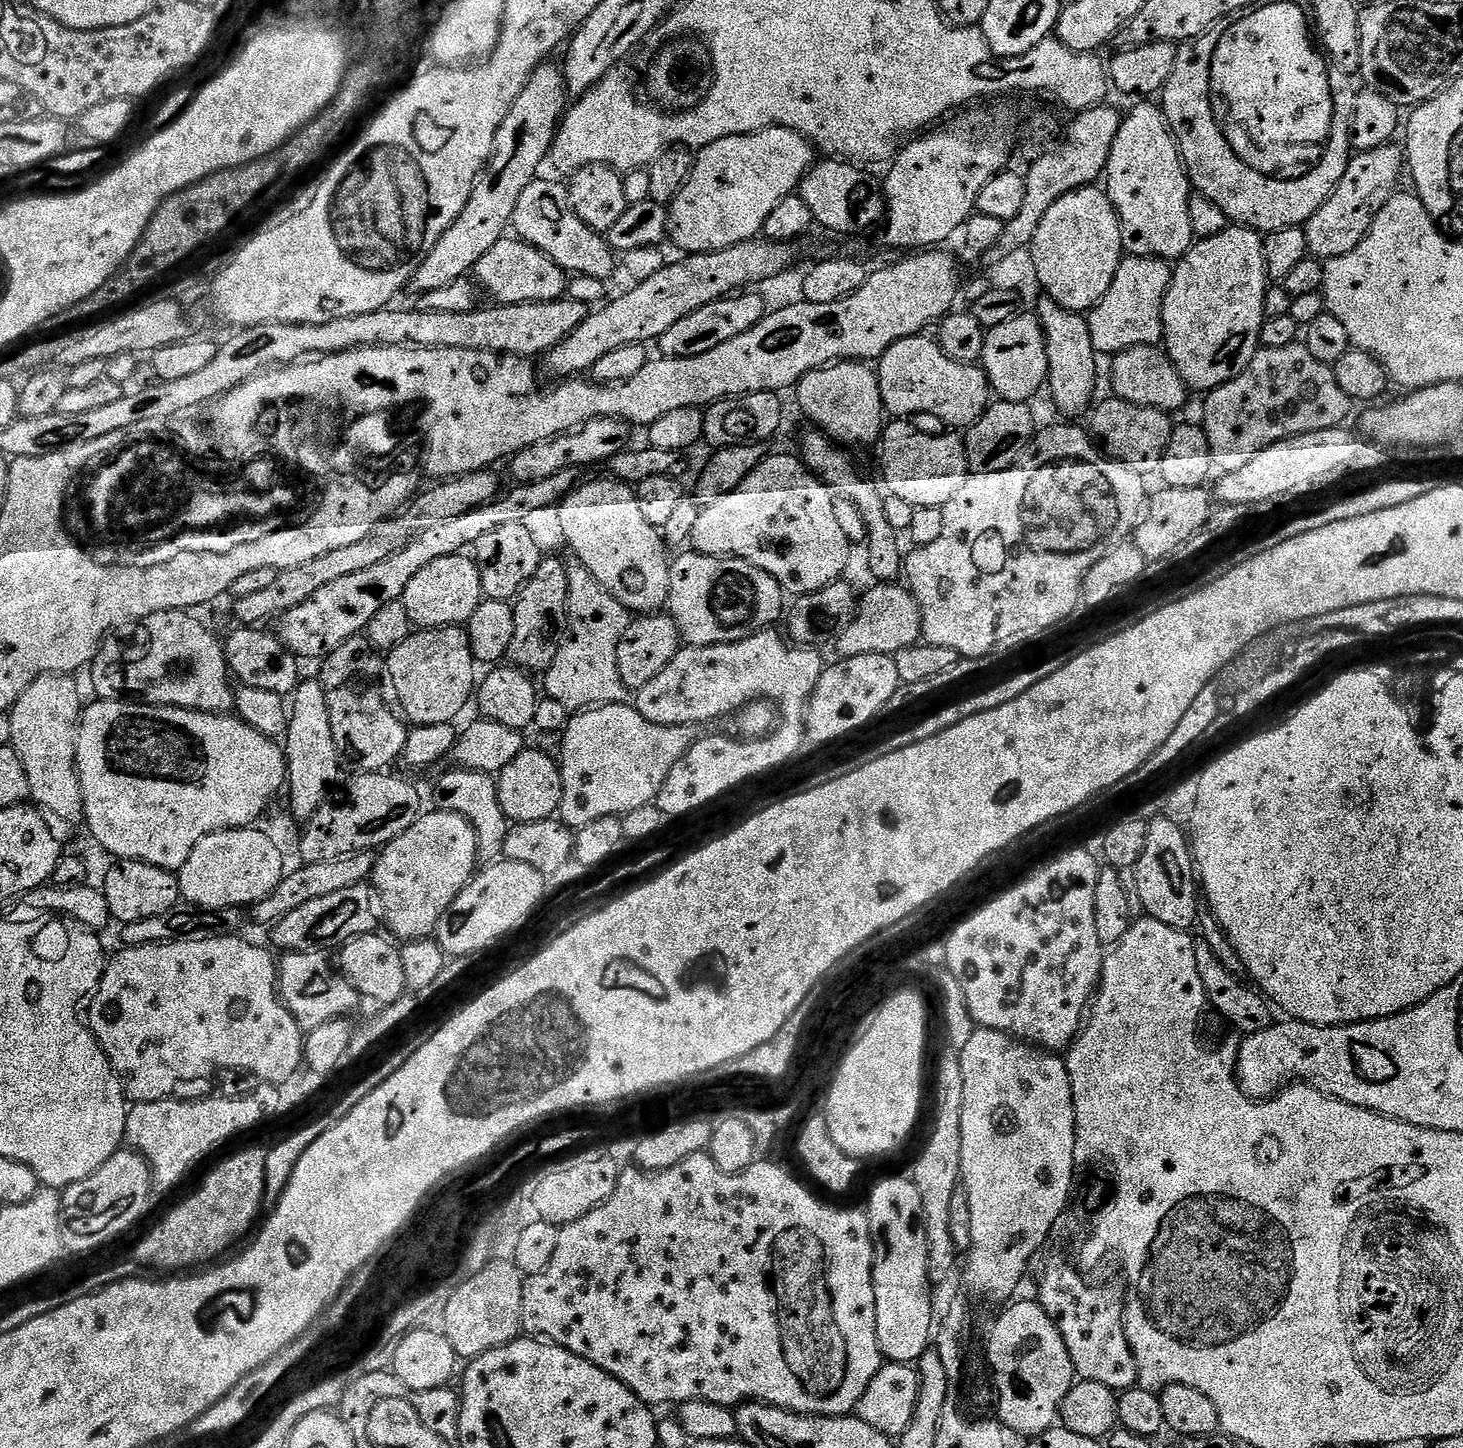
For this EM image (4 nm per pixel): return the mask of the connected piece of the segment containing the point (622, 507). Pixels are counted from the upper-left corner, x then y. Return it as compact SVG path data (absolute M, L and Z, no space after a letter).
M605 478L606 480L592 480L589 484L581 483L572 489L568 496L565 496L558 505L560 511L560 528L564 531L564 536L568 539L568 544L572 547L572 556L581 560L586 566L586 570L590 570L590 574L594 574L594 578L602 587L610 594L614 594L614 598L618 598L618 602L622 602L624 607L632 614L656 614L661 611L668 603L668 591L670 590L670 574L672 573L672 565L670 563L670 549L664 542L661 529L650 526L650 522L646 522L646 517L642 515L642 510L636 501L636 493L627 483L621 483L617 479Z

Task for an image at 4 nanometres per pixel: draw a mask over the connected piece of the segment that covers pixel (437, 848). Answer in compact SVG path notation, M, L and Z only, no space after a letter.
M425 811L406 831L379 849L370 877L387 931L400 942L429 939L454 898L478 871L472 824L453 812L435 811Z

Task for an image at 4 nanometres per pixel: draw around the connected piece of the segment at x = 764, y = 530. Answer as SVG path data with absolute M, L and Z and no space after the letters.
M765 455L733 492L707 501L700 509L698 522L694 522L690 544L701 556L734 556L758 566L758 570L766 570L789 597L795 598L841 579L852 560L854 545L842 534L842 526L834 515L833 489L815 472L810 472L803 460L792 456Z

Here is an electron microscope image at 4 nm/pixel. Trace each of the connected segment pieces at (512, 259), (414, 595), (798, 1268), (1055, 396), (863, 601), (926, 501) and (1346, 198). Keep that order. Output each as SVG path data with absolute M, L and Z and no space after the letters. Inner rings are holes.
M505 238L486 250L474 269L474 280L479 291L497 305L537 304L559 300L567 293L569 273L552 261L542 250L519 238Z
M461 554L430 562L430 566L424 567L412 579L410 586L406 586L402 603L417 629L451 628L467 625L474 610L478 610L483 596L480 571L475 559L471 555Z
M703 1151L698 1154L690 1154L690 1158L678 1162L678 1166L670 1166L670 1170L662 1170L658 1173L646 1172L639 1166L631 1167L625 1167L621 1171L618 1186L614 1186L614 1194L610 1194L610 1198L604 1204L590 1210L590 1214L582 1214L582 1218L578 1218L578 1222L570 1222L560 1228L558 1247L554 1249L554 1255L550 1257L550 1266L546 1266L546 1270L525 1279L524 1297L522 1298L523 1331L586 1358L586 1362L590 1362L594 1366L606 1370L614 1378L618 1378L618 1382L625 1384L643 1404L649 1406L657 1406L656 1404L679 1406L691 1400L701 1400L702 1402L714 1402L718 1406L730 1409L735 1409L737 1406L749 1402L772 1404L775 1408L785 1408L803 1416L847 1416L855 1413L858 1402L866 1394L870 1382L874 1382L874 1374L878 1374L882 1363L878 1334L876 1333L876 1299L874 1298L874 1274L872 1273L876 1265L876 1247L872 1245L872 1231L868 1225L867 1215L863 1211L855 1212L852 1208L831 1208L830 1205L815 1200L786 1169L779 1168L776 1164L757 1162L744 1172L726 1174L722 1170L718 1170L718 1166L714 1166L714 1158L709 1156L707 1151Z
M1047 298L1041 299L1041 304L1034 309L1035 315L1038 317L1041 326L1044 328L1044 337L1046 338L1046 346L1048 347L1048 378L1047 387L1052 387L1052 400L1056 403L1056 408L1060 412L1065 412L1065 417L1076 418L1079 412L1087 413L1093 407L1094 399L1092 395L1096 392L1096 360L1098 361L1098 353L1094 350L1094 342L1090 342L1090 326L1087 319L1081 313L1071 312L1062 306L1058 306L1058 302Z
M877 583L868 593L859 597L856 617L838 641L841 657L858 654L895 654L910 646L921 643L924 620L920 617L918 602L912 597L907 587L899 583ZM900 587L900 588L899 588Z
M896 418L891 421L885 427L883 436L880 437L878 441L878 449L880 448L880 468L884 471L883 483L886 485L888 483L887 491L893 496L904 499L905 502L910 502L913 506L917 508L943 508L946 502L950 502L950 498L954 498L954 494L958 494L958 489L962 486L966 486L970 475L970 469L968 467L968 459L966 458L966 450L964 449L964 441L959 435L948 434L952 436L931 436L928 432L923 432L920 428L915 428L912 422L909 422L904 418Z
M1393 142L1378 146L1378 150L1356 152L1348 161L1342 182L1338 182L1330 198L1326 198L1321 208L1303 225L1308 251L1315 259L1323 262L1350 254L1350 250L1366 238L1374 218L1378 218L1378 210L1382 210L1382 206L1386 206L1401 187L1400 175L1406 172L1406 152L1398 145Z

